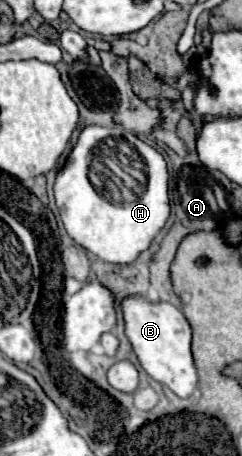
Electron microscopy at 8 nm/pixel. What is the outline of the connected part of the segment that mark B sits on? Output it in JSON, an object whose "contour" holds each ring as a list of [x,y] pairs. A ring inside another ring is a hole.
{"contour":[[[132,294],[126,296],[122,302],[122,314],[124,314],[124,332],[130,340],[142,368],[160,384],[168,386],[174,394],[180,398],[188,398],[192,390],[198,384],[192,352],[190,352],[190,324],[186,316],[170,302],[148,302],[146,298]]]}

